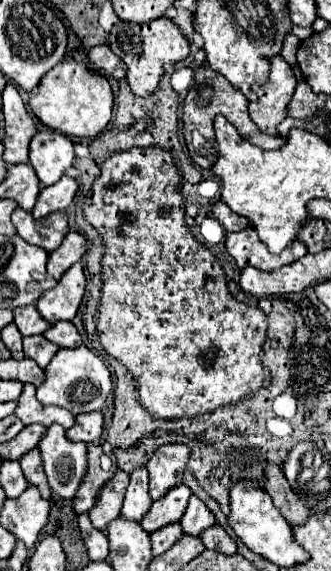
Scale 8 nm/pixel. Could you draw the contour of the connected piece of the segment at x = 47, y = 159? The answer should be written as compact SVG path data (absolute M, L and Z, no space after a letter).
M38 131L30 141L30 165L42 187L54 185L74 163L74 143L64 133Z

